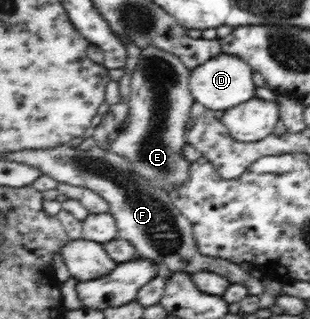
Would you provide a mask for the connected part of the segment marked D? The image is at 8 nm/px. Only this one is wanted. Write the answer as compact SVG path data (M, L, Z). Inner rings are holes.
M221 53L193 68L188 84L197 103L213 111L225 111L255 98L257 87L253 84L253 72L254 69L240 57Z

